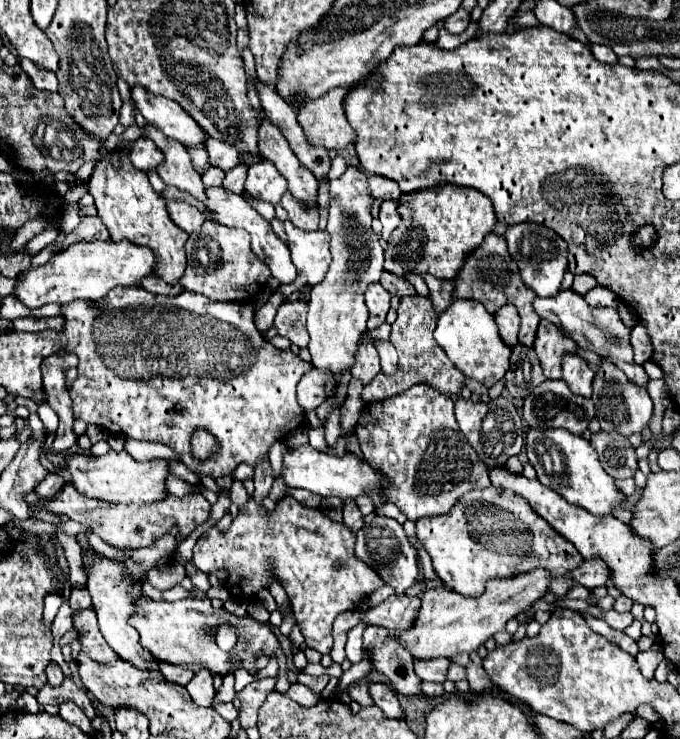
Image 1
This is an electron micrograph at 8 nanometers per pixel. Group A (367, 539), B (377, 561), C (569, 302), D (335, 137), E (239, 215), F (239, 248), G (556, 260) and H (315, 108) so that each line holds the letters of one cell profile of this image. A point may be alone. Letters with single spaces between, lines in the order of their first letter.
A B
C
D H
E
F
G

